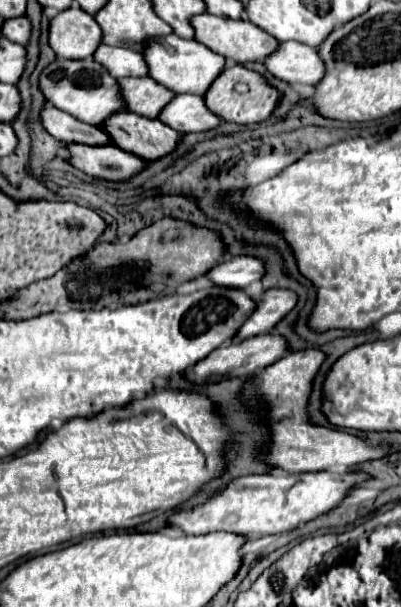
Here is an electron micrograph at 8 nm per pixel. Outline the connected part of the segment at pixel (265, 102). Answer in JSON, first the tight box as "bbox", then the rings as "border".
{"bbox":[205,65,281,125],"border":[[[233,65],[233,67],[225,67],[219,73],[219,79],[215,79],[215,83],[211,83],[211,87],[205,95],[205,105],[209,107],[211,113],[215,113],[223,121],[251,125],[251,123],[261,123],[261,121],[269,119],[271,111],[279,103],[279,97],[281,97],[281,93],[277,89],[269,87],[267,81],[259,73],[249,71],[241,65]]]}

